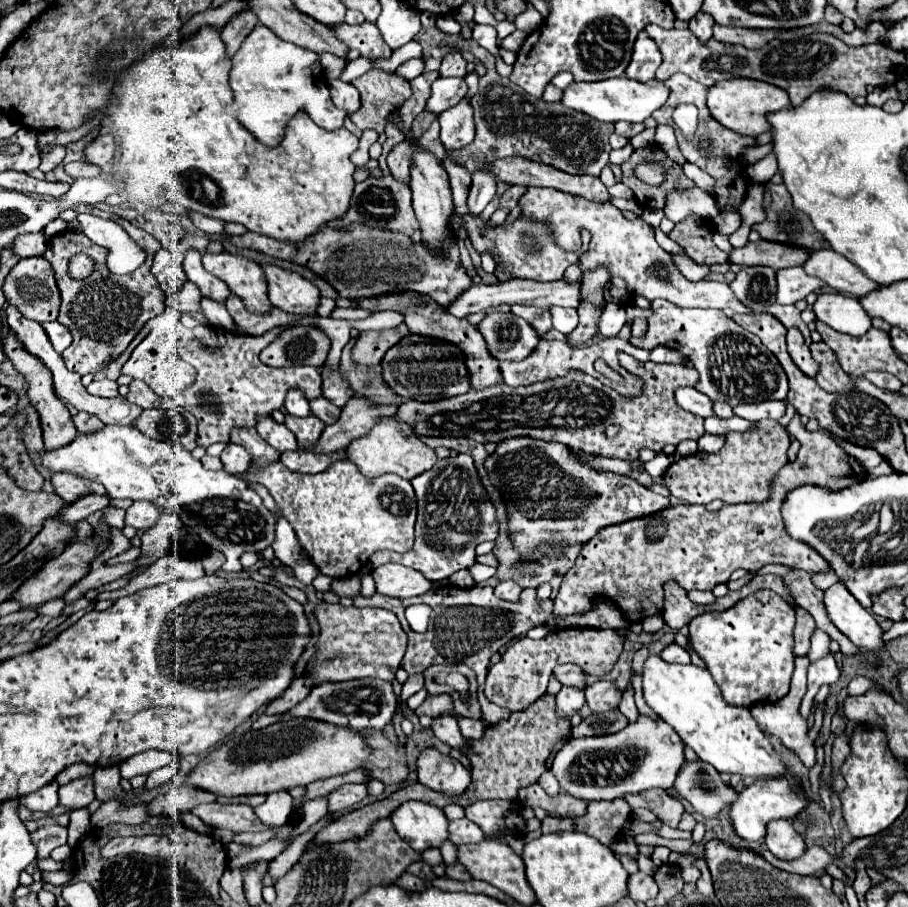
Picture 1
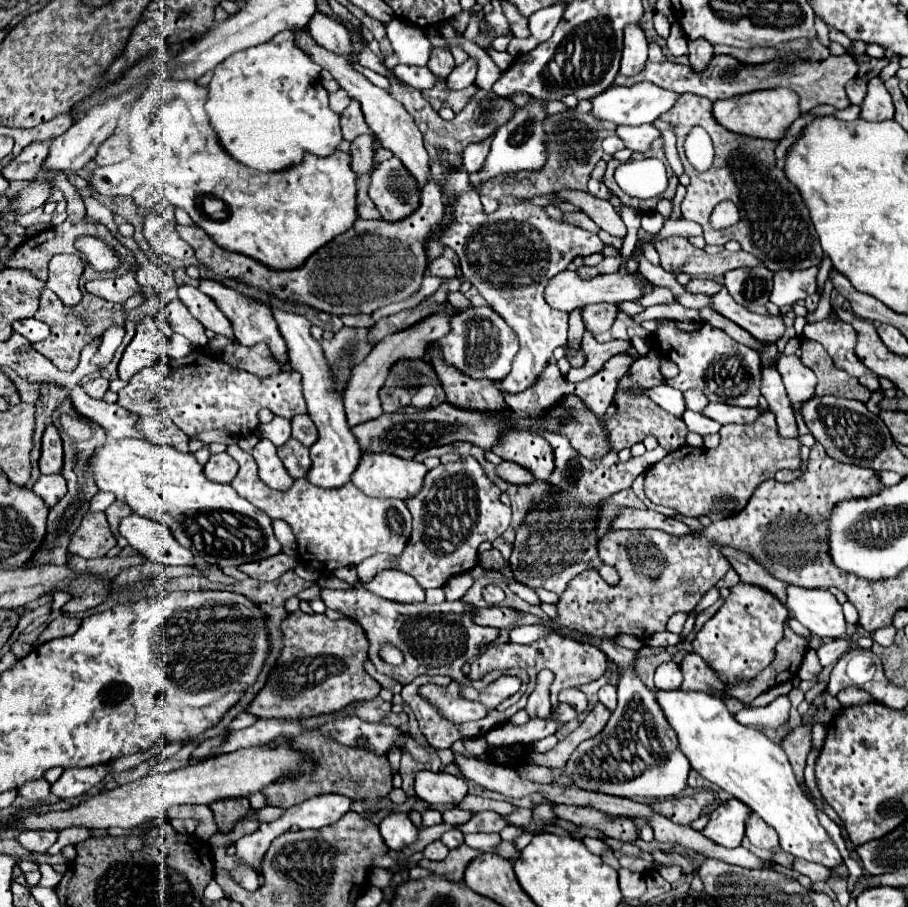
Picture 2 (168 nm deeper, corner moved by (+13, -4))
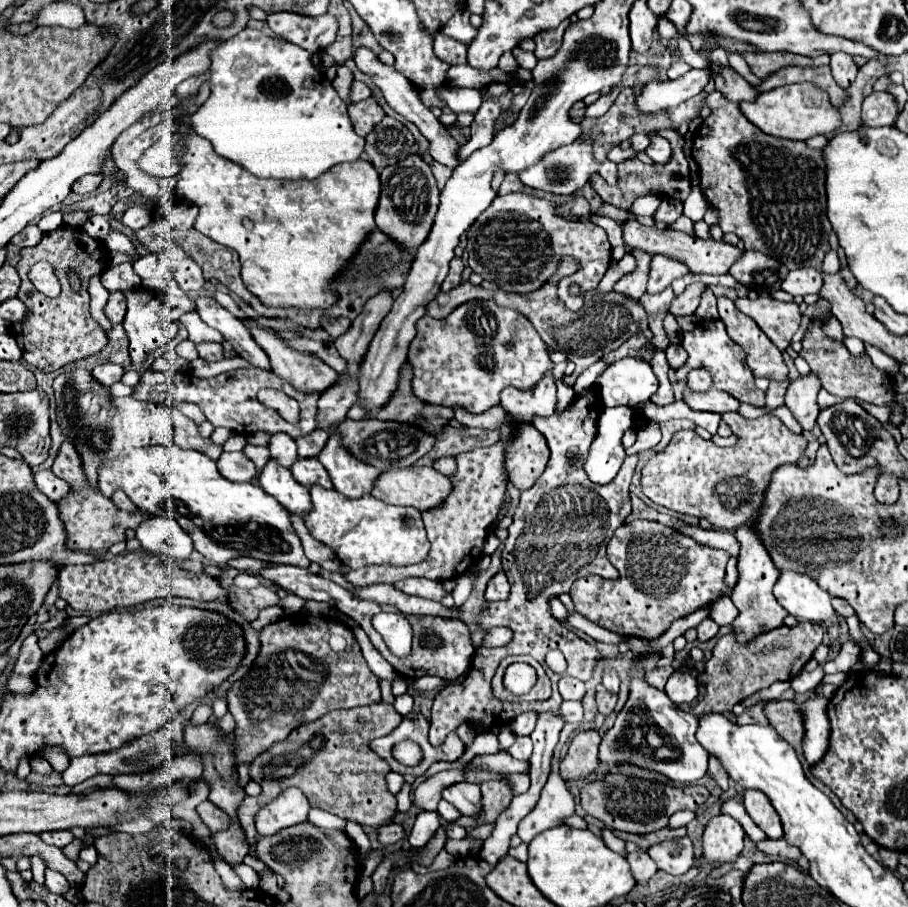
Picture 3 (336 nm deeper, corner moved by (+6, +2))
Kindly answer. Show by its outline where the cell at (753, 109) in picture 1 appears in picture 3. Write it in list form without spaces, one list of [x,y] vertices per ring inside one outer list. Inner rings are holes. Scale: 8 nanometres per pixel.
[[[792,83],[766,93],[760,93],[754,103],[740,103],[742,113],[764,133],[782,139],[806,141],[814,135],[826,135],[840,129],[840,111],[830,105],[826,91],[818,89],[812,83]]]

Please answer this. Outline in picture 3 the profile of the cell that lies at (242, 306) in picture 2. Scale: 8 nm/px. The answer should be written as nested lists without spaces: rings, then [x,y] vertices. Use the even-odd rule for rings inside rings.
[[[250,327],[250,333],[254,341],[266,351],[272,363],[272,371],[282,377],[284,381],[290,381],[294,389],[302,393],[324,393],[338,381],[338,373],[322,363],[320,359],[312,355],[304,355],[300,351],[288,349],[280,337],[276,337],[272,331],[260,329],[260,327]]]

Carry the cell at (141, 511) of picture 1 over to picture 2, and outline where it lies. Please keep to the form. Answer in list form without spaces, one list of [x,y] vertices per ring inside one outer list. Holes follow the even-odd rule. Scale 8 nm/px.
[[[127,515],[119,523],[119,533],[127,543],[147,559],[161,565],[195,565],[195,555],[181,547],[167,525],[155,523],[147,517]]]

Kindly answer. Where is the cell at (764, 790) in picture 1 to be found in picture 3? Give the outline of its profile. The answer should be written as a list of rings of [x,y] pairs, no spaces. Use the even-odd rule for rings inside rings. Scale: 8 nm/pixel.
[[[716,815],[708,821],[702,837],[702,857],[708,865],[734,863],[742,851],[744,829],[730,815]]]

